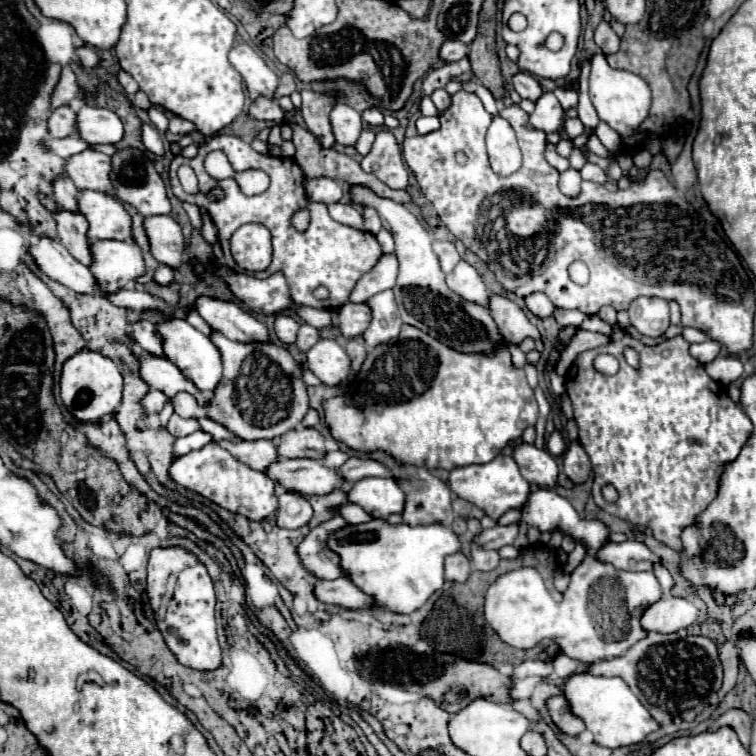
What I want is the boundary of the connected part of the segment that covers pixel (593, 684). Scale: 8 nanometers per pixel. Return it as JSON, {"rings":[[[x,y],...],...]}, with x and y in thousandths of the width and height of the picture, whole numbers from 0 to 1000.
{"rings":[[[776,889],[758,892],[745,905],[747,923],[755,931],[755,942],[769,947],[776,958],[776,963],[784,968],[787,981],[800,989],[821,989],[845,984],[853,979],[856,971],[872,966],[872,958],[866,950],[861,950],[858,939],[840,923],[829,902],[821,897],[800,897],[800,894],[782,894]]]}

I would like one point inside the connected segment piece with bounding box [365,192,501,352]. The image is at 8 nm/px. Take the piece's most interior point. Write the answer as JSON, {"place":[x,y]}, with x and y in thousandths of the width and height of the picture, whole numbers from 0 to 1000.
{"place":[562,398]}

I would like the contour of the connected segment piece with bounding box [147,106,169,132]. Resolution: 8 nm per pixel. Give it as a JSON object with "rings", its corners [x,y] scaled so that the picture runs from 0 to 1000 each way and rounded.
{"rings":[[[200,140],[197,143],[197,156],[200,156],[200,161],[202,161],[202,167],[210,172],[210,175],[221,175],[221,164],[224,164],[224,159],[205,143],[205,140]]]}

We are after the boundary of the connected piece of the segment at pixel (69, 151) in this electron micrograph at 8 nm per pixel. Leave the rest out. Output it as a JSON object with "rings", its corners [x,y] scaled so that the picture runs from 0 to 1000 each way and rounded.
{"rings":[[[91,180],[91,183],[81,183],[81,185],[65,183],[65,185],[60,188],[60,193],[62,193],[67,201],[73,201],[75,206],[86,209],[86,212],[94,209],[94,206],[99,206],[99,204],[112,201],[115,196],[120,196],[115,188],[110,188],[110,185],[102,183],[102,180]]]}

